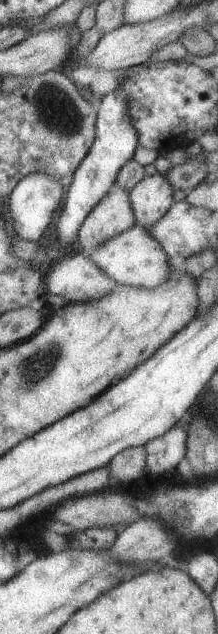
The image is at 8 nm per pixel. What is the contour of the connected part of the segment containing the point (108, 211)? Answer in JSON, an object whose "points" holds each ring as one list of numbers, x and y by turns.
{"points":[[115,183,81,225,79,251,89,256,98,246,135,225,129,193]]}

